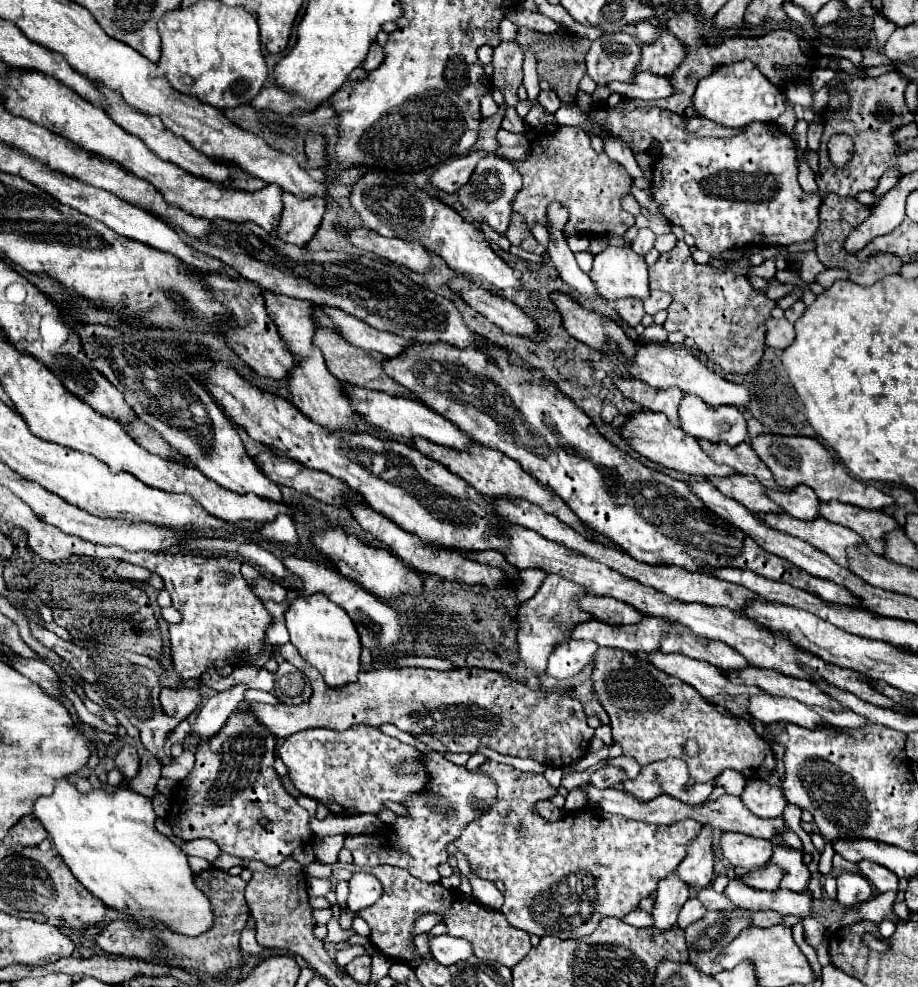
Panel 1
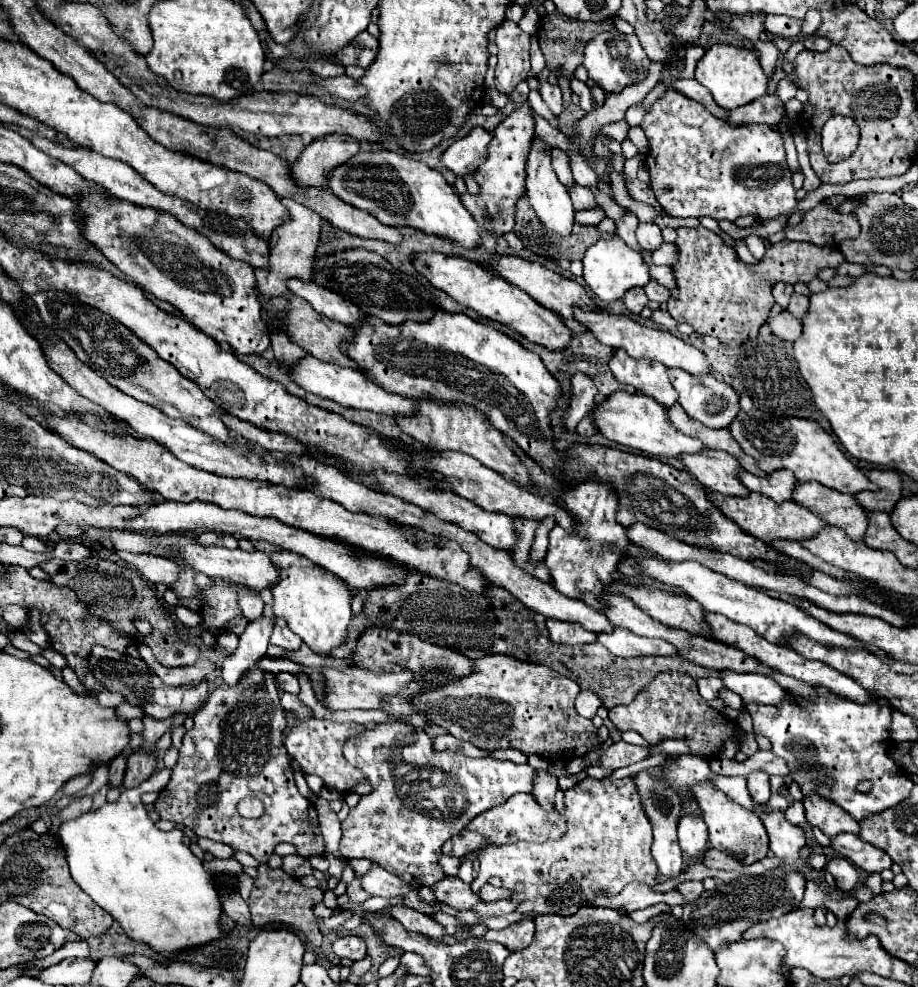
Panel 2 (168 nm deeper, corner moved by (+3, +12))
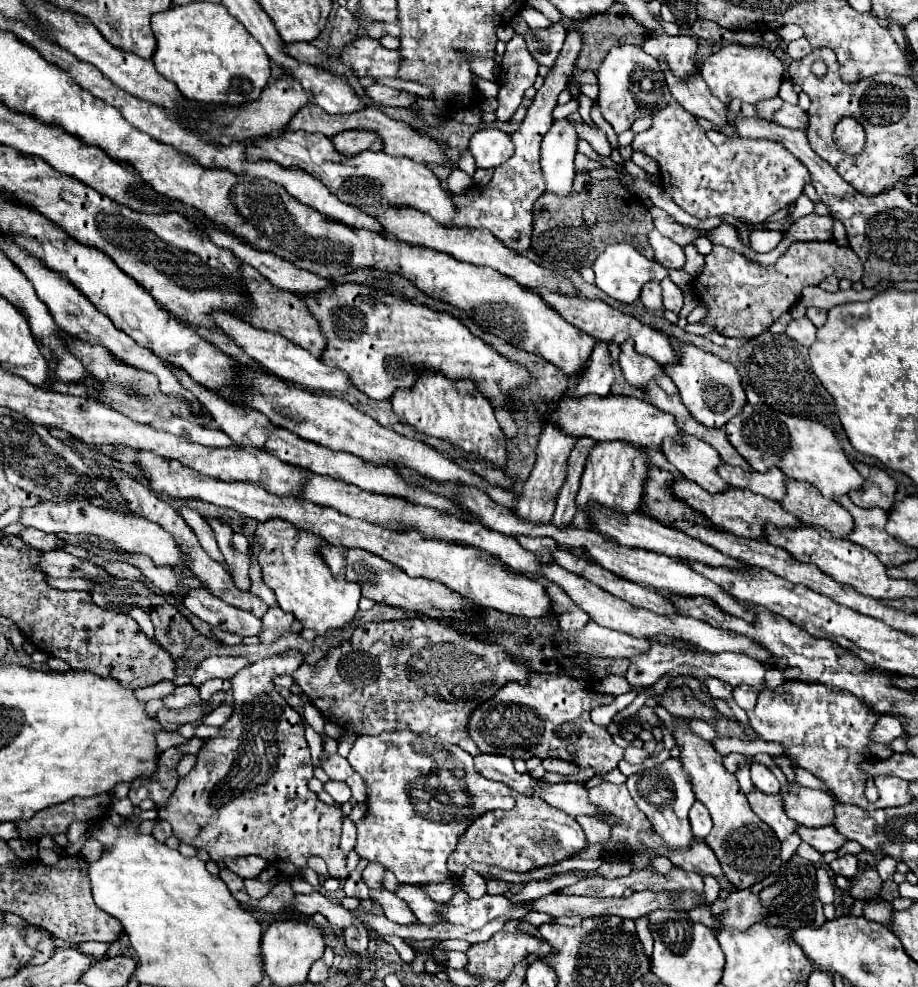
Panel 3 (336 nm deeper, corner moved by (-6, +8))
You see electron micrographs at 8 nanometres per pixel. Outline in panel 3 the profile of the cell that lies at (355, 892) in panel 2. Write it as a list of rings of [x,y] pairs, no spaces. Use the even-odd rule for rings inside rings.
[[[368,863],[368,867],[362,871],[364,883],[370,889],[382,889],[382,865],[380,863]]]

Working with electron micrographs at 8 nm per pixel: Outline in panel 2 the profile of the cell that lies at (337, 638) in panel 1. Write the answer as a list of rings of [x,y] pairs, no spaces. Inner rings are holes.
[[[289,551],[271,555],[271,561],[279,571],[279,583],[271,587],[275,617],[283,617],[287,627],[319,655],[329,655],[331,649],[341,647],[347,641],[347,629],[351,621],[351,593],[347,591],[345,583],[313,565],[309,559]]]

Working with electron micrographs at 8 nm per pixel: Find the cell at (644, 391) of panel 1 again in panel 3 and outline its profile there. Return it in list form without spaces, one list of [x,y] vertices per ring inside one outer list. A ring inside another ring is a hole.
[[[626,339],[626,341],[620,345],[620,359],[618,359],[618,363],[620,363],[620,367],[622,367],[622,373],[624,373],[626,381],[628,381],[632,387],[642,389],[650,379],[656,379],[656,383],[658,383],[666,393],[676,393],[676,391],[678,391],[676,385],[672,383],[672,379],[664,373],[664,369],[662,369],[654,359],[648,359],[646,355],[636,353],[632,339]]]

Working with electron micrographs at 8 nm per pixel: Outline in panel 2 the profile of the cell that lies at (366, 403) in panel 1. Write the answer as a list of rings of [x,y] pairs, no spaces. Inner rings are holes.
[[[307,355],[305,359],[299,359],[295,363],[295,371],[291,371],[291,379],[303,387],[305,391],[311,391],[319,397],[331,399],[343,407],[351,407],[351,409],[363,409],[363,411],[373,411],[379,415],[403,415],[403,417],[411,417],[417,411],[417,403],[403,397],[403,395],[395,395],[385,391],[381,385],[377,385],[375,381],[371,381],[369,377],[365,377],[361,371],[351,369],[351,367],[341,367],[335,363],[327,363],[327,361],[319,361],[313,355]]]

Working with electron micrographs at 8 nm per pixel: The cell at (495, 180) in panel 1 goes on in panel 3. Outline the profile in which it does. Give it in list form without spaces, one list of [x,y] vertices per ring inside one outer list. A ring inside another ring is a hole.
[[[572,25],[566,31],[564,47],[554,63],[554,67],[548,71],[544,85],[538,89],[536,97],[532,99],[532,105],[528,109],[526,119],[520,123],[520,129],[512,135],[512,141],[516,145],[514,155],[496,167],[494,177],[488,185],[476,185],[460,195],[460,207],[458,209],[458,195],[452,195],[452,201],[456,203],[456,211],[460,217],[456,217],[456,225],[462,227],[484,227],[488,229],[496,239],[500,239],[508,249],[524,253],[530,247],[532,237],[532,205],[534,201],[544,193],[544,177],[540,175],[540,143],[548,129],[552,127],[552,109],[556,107],[558,95],[568,87],[568,79],[576,67],[576,59],[582,49],[582,31],[580,27]]]

